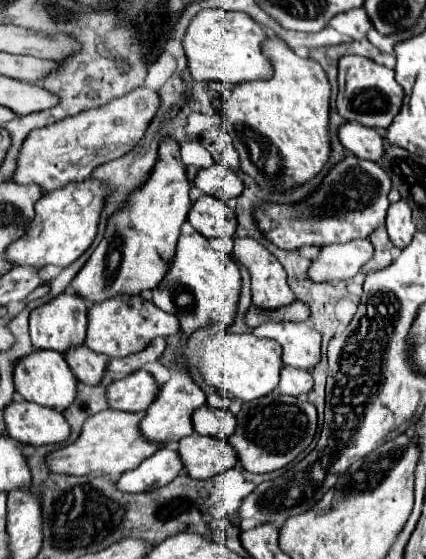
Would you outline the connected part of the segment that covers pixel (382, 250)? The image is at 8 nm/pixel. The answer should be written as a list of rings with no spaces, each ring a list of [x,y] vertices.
[[[386,226],[374,230],[368,240],[374,246],[374,256],[368,264],[362,266],[362,274],[372,274],[376,270],[382,270],[384,266],[390,266],[394,262],[394,244],[386,234]]]

